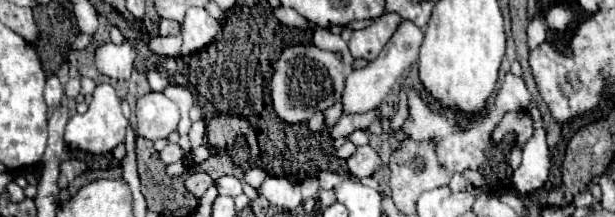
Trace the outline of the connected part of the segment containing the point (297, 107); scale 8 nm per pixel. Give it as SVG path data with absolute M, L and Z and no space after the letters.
M289 46L283 50L281 58L275 64L273 74L273 108L277 116L285 122L303 122L309 120L315 110L329 108L343 94L345 74L343 64L329 50L319 50L317 46Z

